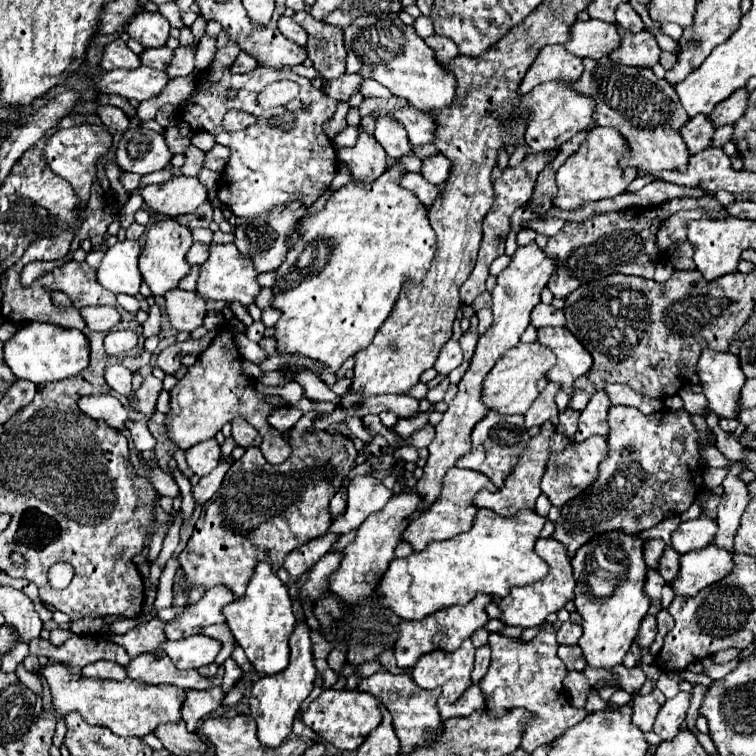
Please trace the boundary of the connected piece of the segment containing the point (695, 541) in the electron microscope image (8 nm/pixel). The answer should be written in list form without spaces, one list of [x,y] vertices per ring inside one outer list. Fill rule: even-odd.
[[[708,516],[688,520],[688,522],[682,522],[678,530],[672,532],[672,548],[678,554],[700,550],[712,542],[714,534],[716,534],[716,520]]]

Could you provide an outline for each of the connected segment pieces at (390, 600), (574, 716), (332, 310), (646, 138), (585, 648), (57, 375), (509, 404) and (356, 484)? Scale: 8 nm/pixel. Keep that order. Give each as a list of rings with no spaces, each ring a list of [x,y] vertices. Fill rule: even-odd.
[[[478,510],[468,532],[444,542],[434,540],[422,552],[392,560],[376,588],[380,606],[392,610],[402,620],[422,620],[438,610],[468,604],[478,592],[500,600],[508,596],[508,588],[540,580],[548,572],[548,564],[536,556],[534,542],[544,522],[546,518],[528,510],[518,510],[514,516]]]
[[[490,634],[490,648],[492,651],[491,663],[480,682],[482,692],[488,696],[486,710],[488,714],[500,718],[512,708],[524,708],[534,714],[538,722],[528,722],[522,732],[520,748],[524,748],[528,754],[534,752],[538,746],[548,744],[560,736],[560,732],[566,732],[580,720],[584,720],[586,712],[576,710],[570,700],[566,700],[562,680],[566,676],[566,666],[558,658],[556,650],[558,644],[532,644],[532,642],[520,642],[514,638],[504,638],[500,634]]]
[[[394,166],[388,168],[380,180],[374,180],[372,184],[346,184],[328,198],[326,206],[318,214],[308,214],[302,218],[300,238],[288,252],[284,264],[280,264],[276,270],[272,286],[270,306],[282,312],[280,320],[274,326],[274,338],[280,356],[300,354],[304,358],[316,360],[322,366],[282,366],[280,370],[290,380],[296,380],[296,374],[308,370],[314,372],[326,386],[332,386],[336,382],[336,372],[340,366],[372,342],[372,336],[392,312],[396,298],[400,296],[402,282],[420,284],[422,276],[430,268],[436,250],[436,234],[428,222],[426,206],[420,204],[412,192],[396,184],[404,172],[406,170],[402,166]]]
[[[608,56],[600,60],[584,58],[584,72],[578,82],[572,84],[572,90],[584,96],[594,98],[594,114],[592,120],[598,126],[610,126],[628,144],[628,154],[620,158],[620,166],[644,168],[648,172],[662,170],[684,170],[688,164],[688,152],[684,148],[684,140],[680,140],[680,132],[670,124],[686,124],[684,108],[680,108],[680,100],[676,100],[674,88],[656,78],[650,68],[632,68],[614,64]]]
[[[608,532],[584,544],[584,548],[580,548],[572,558],[572,576],[576,580],[574,604],[576,612],[582,616],[584,628],[578,646],[582,648],[584,660],[590,668],[612,670],[616,664],[622,664],[636,638],[640,620],[648,614],[650,600],[642,594],[646,576],[642,546],[644,542],[636,536]],[[580,594],[592,594],[594,600],[580,600]]]
[[[30,322],[22,326],[10,340],[4,342],[4,362],[12,374],[20,380],[30,380],[34,384],[56,382],[68,376],[76,376],[88,364],[90,346],[86,336],[76,328],[60,328],[54,324]]]
[[[538,342],[518,344],[504,352],[504,356],[494,364],[482,384],[482,402],[488,410],[500,414],[526,414],[530,404],[536,400],[536,382],[544,378],[544,370],[552,368],[554,356]]]
[[[356,476],[348,484],[348,504],[346,510],[336,516],[328,532],[332,534],[348,534],[356,530],[370,514],[384,508],[384,504],[390,500],[392,490],[382,486],[380,480],[372,476]]]

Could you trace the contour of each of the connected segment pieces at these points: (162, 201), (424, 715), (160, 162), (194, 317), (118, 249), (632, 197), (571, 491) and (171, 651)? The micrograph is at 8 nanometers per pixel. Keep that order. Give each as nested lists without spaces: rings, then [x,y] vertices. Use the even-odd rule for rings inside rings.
[[[174,176],[164,184],[152,184],[140,190],[144,204],[164,216],[180,216],[194,212],[200,204],[204,204],[206,186],[198,182],[198,178],[188,178],[188,176]]]
[[[378,670],[376,674],[362,678],[358,682],[358,690],[376,696],[386,706],[386,710],[392,714],[392,726],[400,740],[400,754],[408,754],[416,746],[424,746],[428,730],[440,732],[440,728],[442,728],[442,720],[440,720],[438,706],[436,706],[440,690],[420,688],[418,684],[414,684],[410,674],[390,674],[390,672]]]
[[[142,126],[128,128],[116,148],[118,168],[122,172],[136,172],[142,176],[162,170],[170,158],[172,154],[168,152],[164,136]]]
[[[172,290],[164,294],[166,298],[166,314],[170,326],[178,332],[192,332],[202,326],[206,316],[206,302],[200,298],[198,292],[184,292]]]
[[[124,240],[104,252],[104,258],[96,270],[96,280],[112,294],[136,296],[142,284],[138,270],[138,256],[142,248],[138,240]]]
[[[654,180],[650,184],[646,184],[640,192],[636,194],[620,194],[618,198],[608,198],[608,200],[600,200],[600,202],[592,202],[592,204],[584,204],[584,208],[578,210],[560,210],[560,208],[552,208],[546,216],[552,218],[562,218],[566,222],[582,222],[594,214],[602,214],[602,212],[614,212],[614,210],[622,210],[622,208],[630,208],[630,206],[650,206],[650,204],[662,204],[666,200],[672,198],[682,198],[688,196],[688,186],[676,186],[670,182],[662,182],[662,180]]]
[[[590,436],[584,442],[572,440],[564,448],[564,452],[558,452],[558,454],[552,452],[548,458],[544,476],[542,476],[542,484],[540,484],[542,494],[548,496],[552,506],[556,506],[556,508],[564,506],[568,500],[582,494],[592,484],[592,480],[596,478],[596,472],[598,472],[598,464],[600,464],[600,460],[604,460],[606,452],[608,452],[608,444],[606,444],[604,436]]]
[[[194,634],[184,640],[176,640],[176,642],[170,642],[170,640],[162,642],[162,650],[170,656],[170,660],[180,670],[200,668],[200,666],[214,662],[220,648],[222,644],[218,640],[208,638],[204,634]]]

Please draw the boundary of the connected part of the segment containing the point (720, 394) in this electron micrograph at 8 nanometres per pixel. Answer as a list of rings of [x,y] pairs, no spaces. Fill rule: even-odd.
[[[704,348],[696,364],[696,374],[700,378],[702,392],[710,402],[710,410],[724,418],[736,418],[740,388],[746,382],[746,376],[738,364],[738,356]]]

